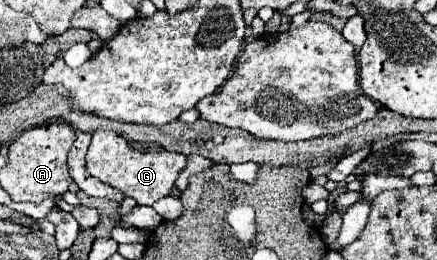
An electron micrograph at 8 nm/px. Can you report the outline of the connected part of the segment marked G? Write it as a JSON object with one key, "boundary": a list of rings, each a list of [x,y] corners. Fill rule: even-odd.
{"boundary":[[[99,131],[99,133],[93,133],[93,139],[87,151],[87,173],[119,189],[127,197],[133,197],[139,205],[153,205],[157,199],[169,195],[179,171],[185,167],[185,161],[187,157],[183,153],[135,151],[127,145],[127,141],[121,135],[113,131]]]}

